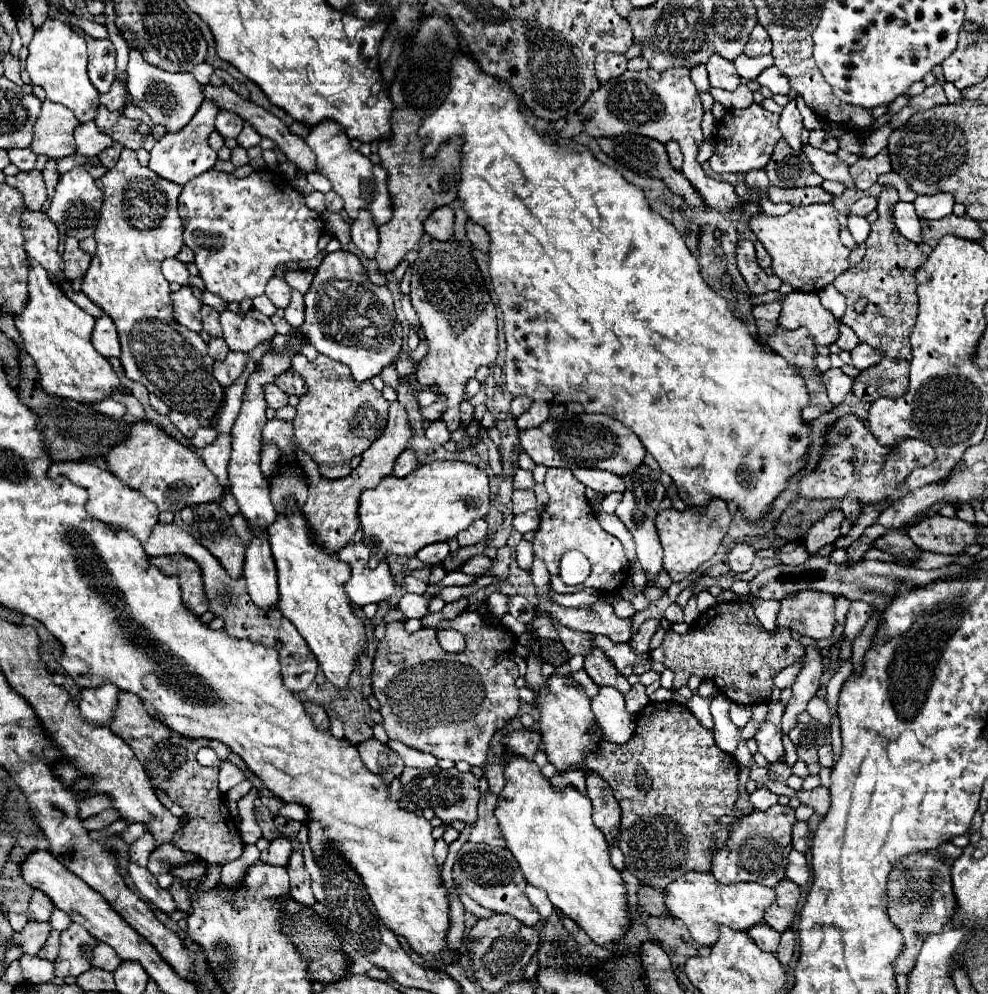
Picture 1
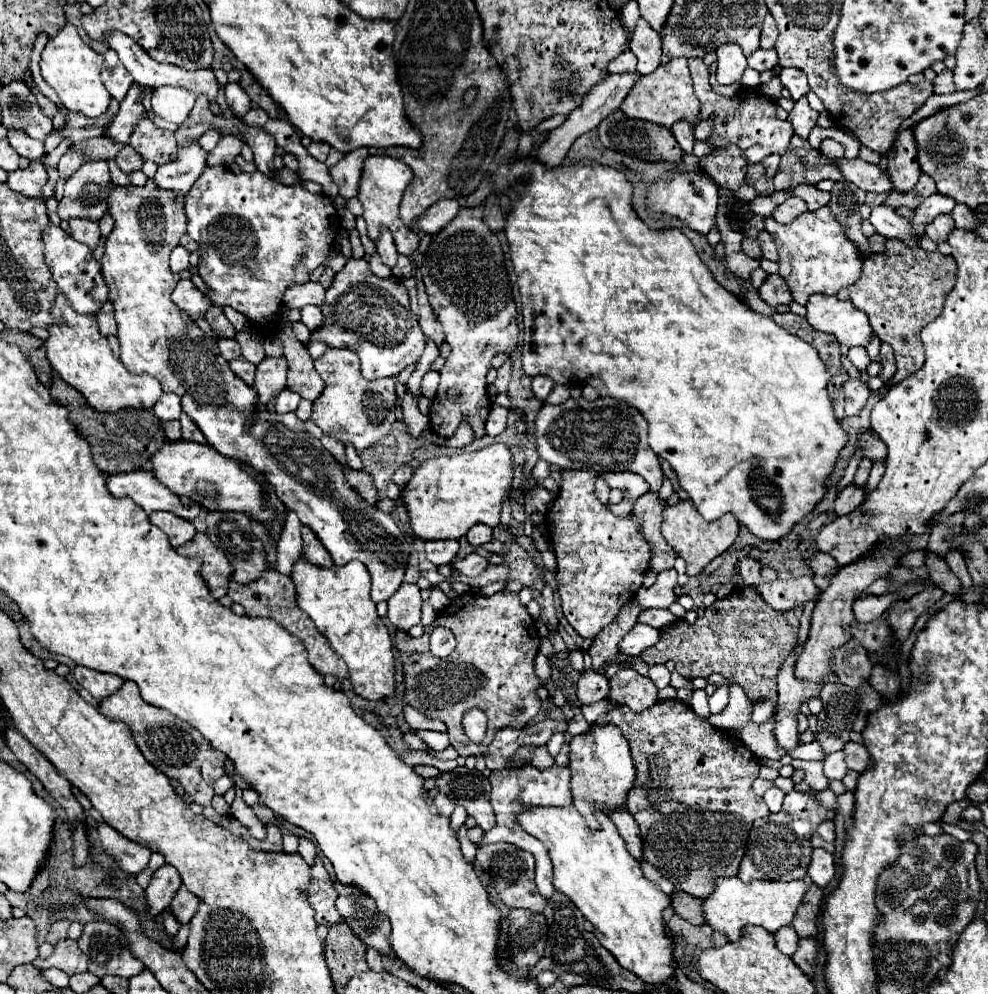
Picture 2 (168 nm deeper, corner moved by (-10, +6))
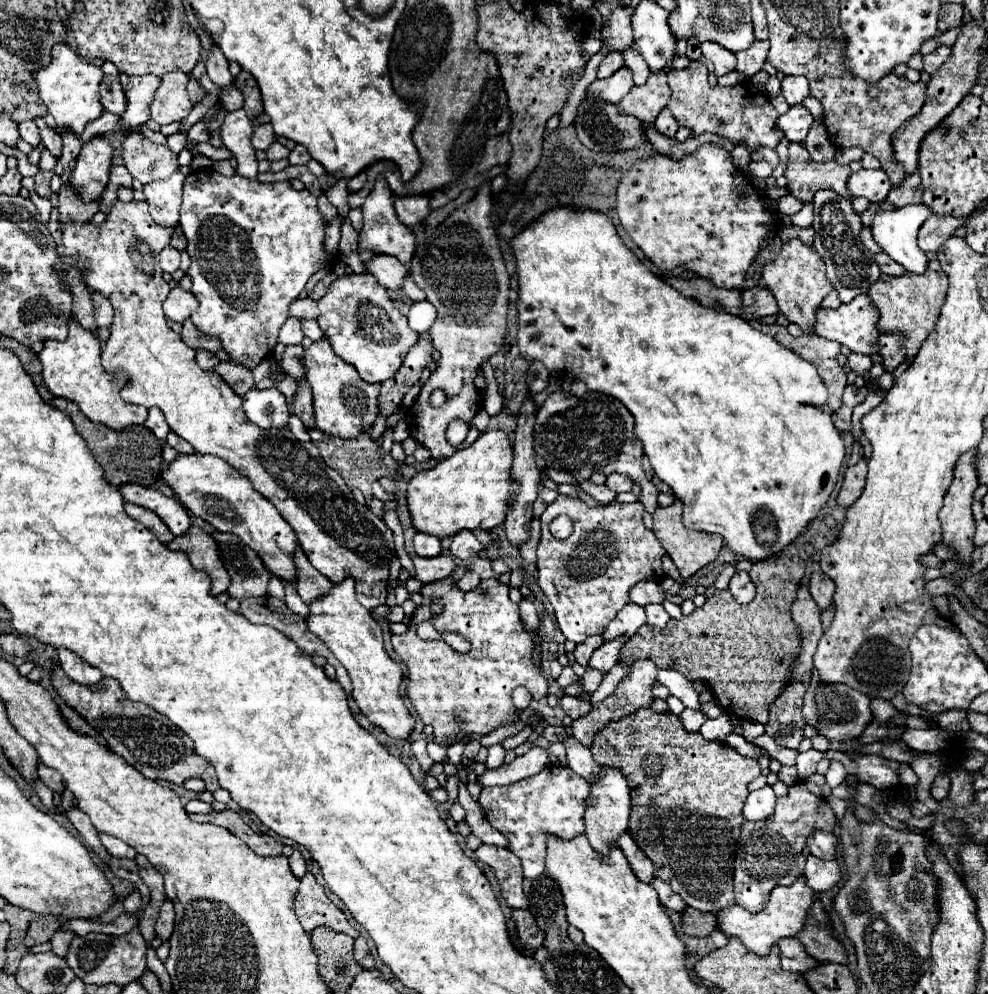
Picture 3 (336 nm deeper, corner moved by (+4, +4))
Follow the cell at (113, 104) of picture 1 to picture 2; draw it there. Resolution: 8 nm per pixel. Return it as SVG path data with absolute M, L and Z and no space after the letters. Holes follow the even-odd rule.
M112 100L106 114L98 118L88 118L78 112L68 112L64 128L52 130L50 136L44 140L46 152L52 152L62 140L68 140L70 144L78 144L78 142L102 136L102 130L106 130L106 126L114 120L114 114L118 114L118 110L120 110L120 102Z

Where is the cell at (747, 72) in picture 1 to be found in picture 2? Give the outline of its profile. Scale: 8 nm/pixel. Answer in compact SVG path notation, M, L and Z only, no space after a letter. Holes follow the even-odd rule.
M756 50L748 56L748 66L758 70L758 72L766 72L766 70L774 70L778 66L778 56L776 50Z

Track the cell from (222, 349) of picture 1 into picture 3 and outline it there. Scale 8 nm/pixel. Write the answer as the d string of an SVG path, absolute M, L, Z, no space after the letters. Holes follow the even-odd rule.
M200 350L200 352L196 354L196 362L198 362L198 366L200 366L202 370L214 370L214 366L218 364L218 358L216 358L212 352Z

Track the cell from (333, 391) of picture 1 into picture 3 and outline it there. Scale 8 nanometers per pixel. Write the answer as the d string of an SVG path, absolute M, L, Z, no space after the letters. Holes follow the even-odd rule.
M326 338L314 342L310 348L304 350L304 366L306 366L306 380L310 382L314 394L314 416L316 428L324 434L340 436L340 438L354 438L374 424L376 420L376 396L380 392L380 384L364 384L360 380L356 368L340 360L330 342Z

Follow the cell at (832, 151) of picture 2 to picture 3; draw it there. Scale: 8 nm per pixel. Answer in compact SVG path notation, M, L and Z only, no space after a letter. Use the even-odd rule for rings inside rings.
M820 118L814 120L814 124L806 136L804 146L808 148L812 160L818 160L818 162L828 162L836 154L836 146L832 144L832 140L824 128L824 122Z

